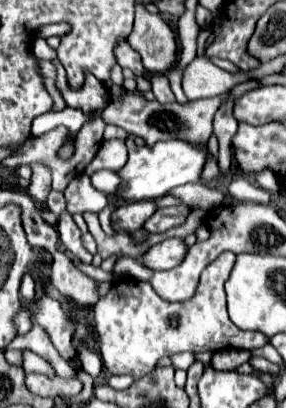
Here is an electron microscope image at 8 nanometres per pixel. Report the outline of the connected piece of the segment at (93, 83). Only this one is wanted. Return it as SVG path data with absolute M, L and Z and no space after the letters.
M55 60L55 66L57 66L57 88L61 90L67 106L83 108L85 112L91 112L91 110L103 108L105 104L111 102L109 90L93 74L85 74L83 86L75 90L75 88L69 86L69 80L67 80L65 70L59 64L59 60Z

